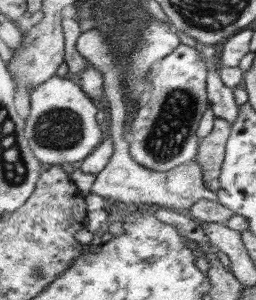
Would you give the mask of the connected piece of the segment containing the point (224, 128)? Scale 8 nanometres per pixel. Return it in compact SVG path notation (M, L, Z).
M216 118L213 131L200 143L195 160L202 165L205 185L211 191L217 192L221 189L220 179L232 130L229 120Z

